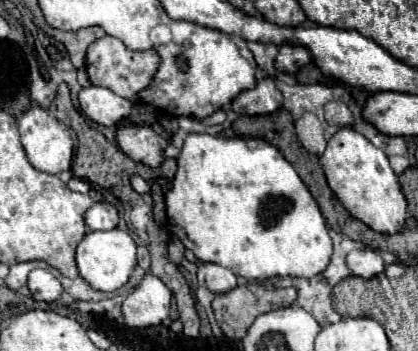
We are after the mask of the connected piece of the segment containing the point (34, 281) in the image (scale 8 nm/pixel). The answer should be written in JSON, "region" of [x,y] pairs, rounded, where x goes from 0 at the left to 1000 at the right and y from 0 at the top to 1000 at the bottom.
{"region":[[[98,764],[74,769],[65,815],[69,815],[74,849],[89,855],[89,860],[132,860],[151,838],[146,803],[122,775],[98,769]]]}

